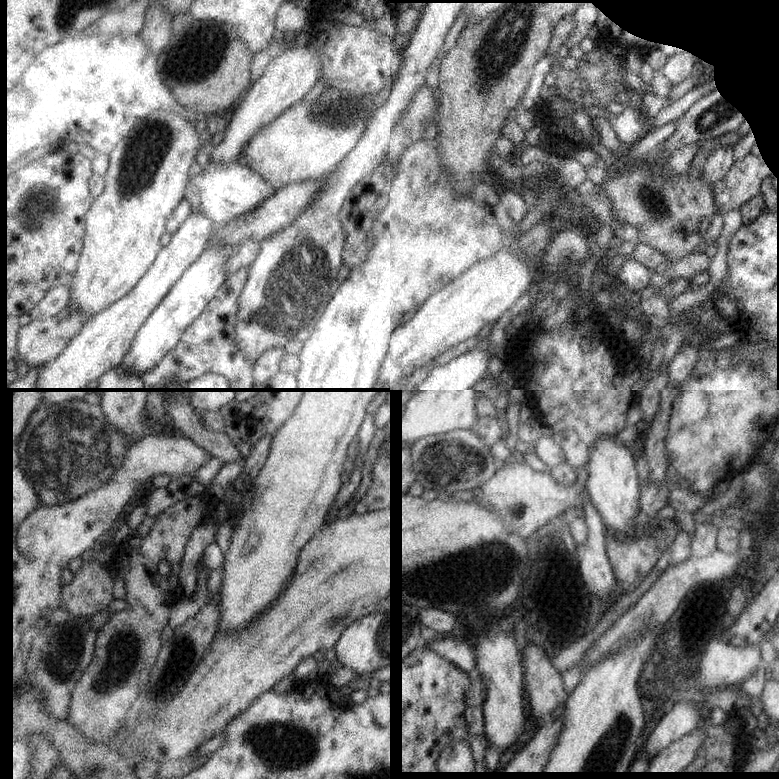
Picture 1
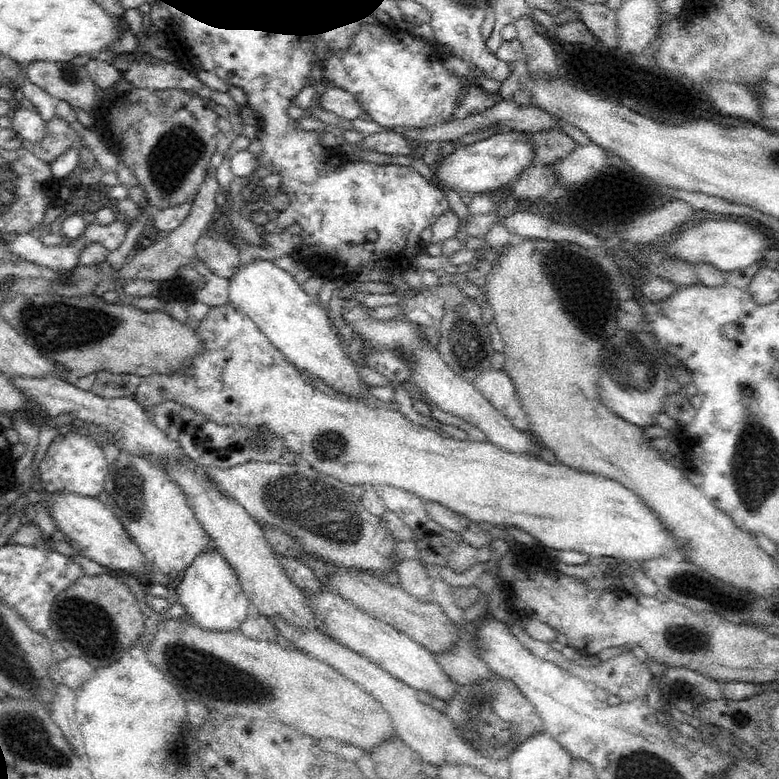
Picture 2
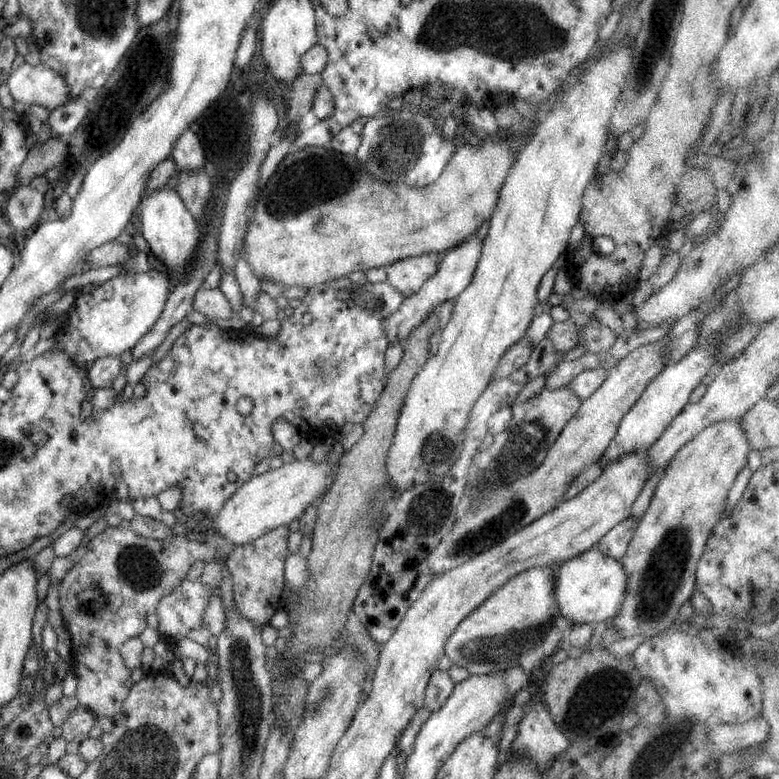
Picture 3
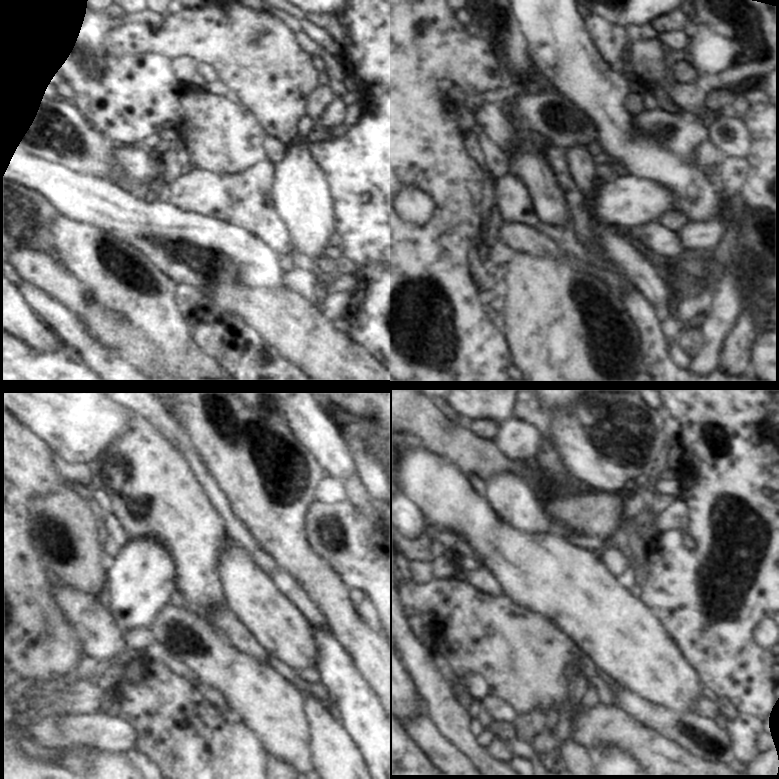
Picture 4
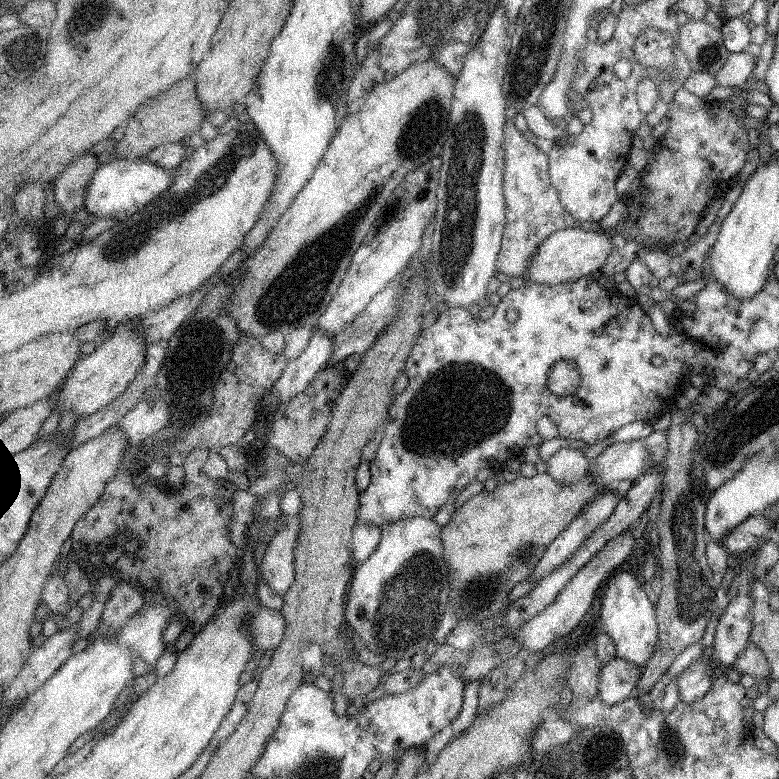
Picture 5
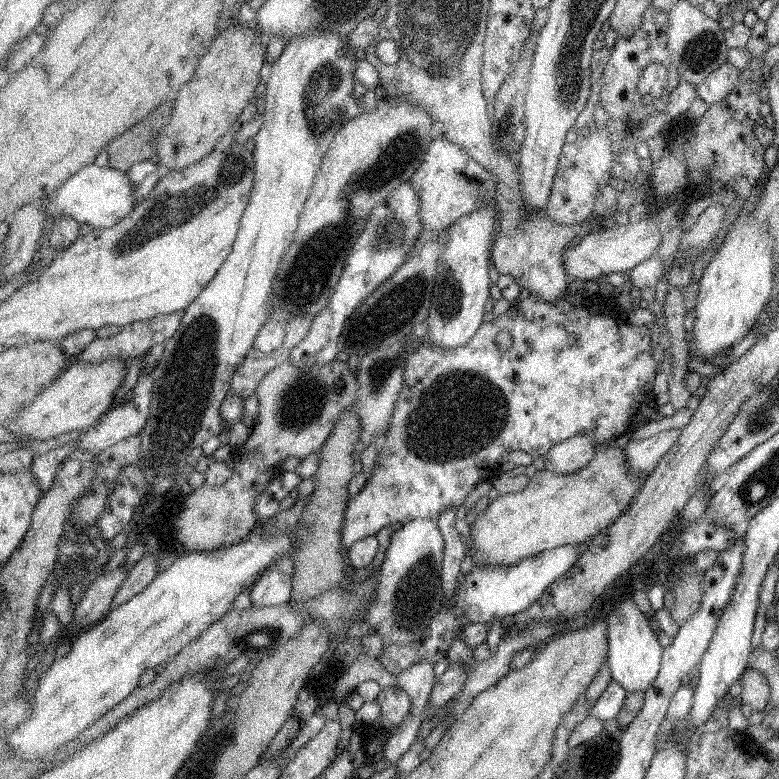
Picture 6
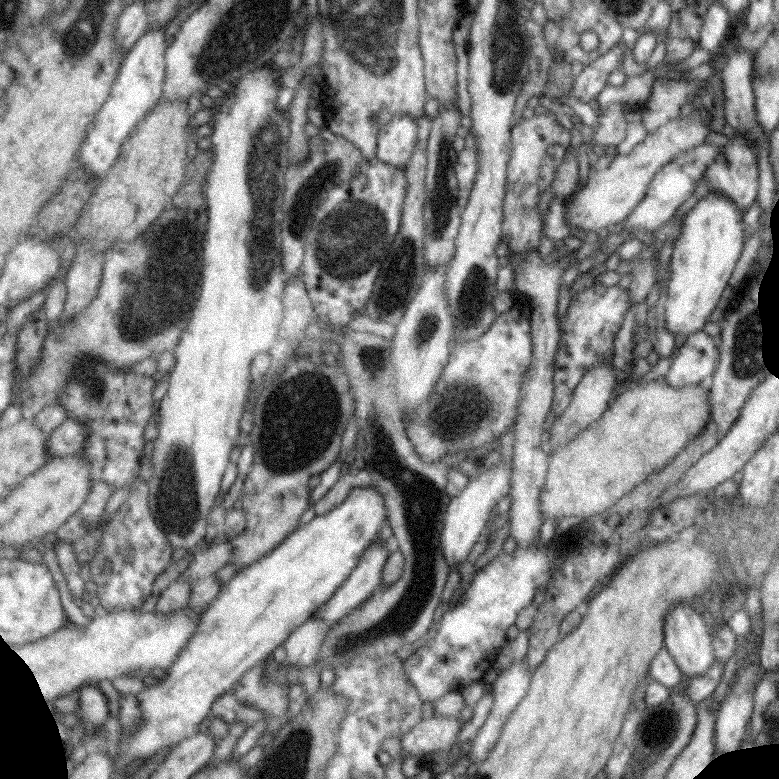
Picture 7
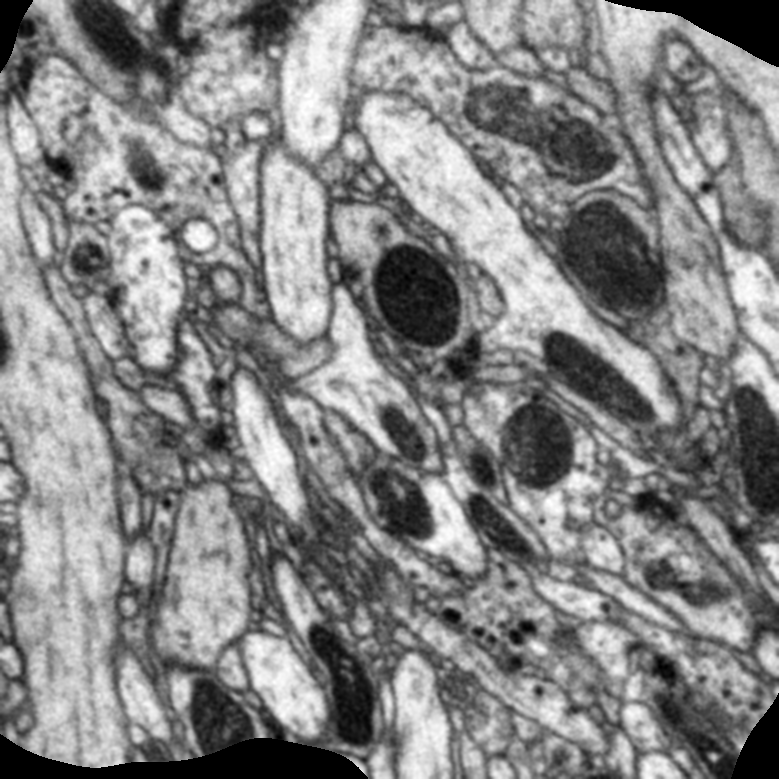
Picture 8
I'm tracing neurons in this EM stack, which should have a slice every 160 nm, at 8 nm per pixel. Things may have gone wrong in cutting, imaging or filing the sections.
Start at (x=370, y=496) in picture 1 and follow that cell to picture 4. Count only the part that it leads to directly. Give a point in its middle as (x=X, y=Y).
(x=518, y=438)

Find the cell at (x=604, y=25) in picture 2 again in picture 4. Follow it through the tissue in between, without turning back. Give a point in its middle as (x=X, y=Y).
(x=730, y=134)

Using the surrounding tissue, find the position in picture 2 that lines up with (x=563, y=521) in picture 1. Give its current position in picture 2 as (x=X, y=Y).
(x=509, y=213)

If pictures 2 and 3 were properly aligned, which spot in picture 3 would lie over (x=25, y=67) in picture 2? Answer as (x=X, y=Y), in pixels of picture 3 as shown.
(x=26, y=713)

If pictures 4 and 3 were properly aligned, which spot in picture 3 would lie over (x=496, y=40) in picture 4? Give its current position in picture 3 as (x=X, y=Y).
(x=32, y=360)

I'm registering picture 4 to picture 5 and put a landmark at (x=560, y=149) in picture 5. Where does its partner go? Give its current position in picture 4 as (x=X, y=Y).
(x=197, y=159)

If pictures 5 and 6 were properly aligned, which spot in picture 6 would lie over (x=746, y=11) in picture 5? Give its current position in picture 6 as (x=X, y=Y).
(x=746, y=11)

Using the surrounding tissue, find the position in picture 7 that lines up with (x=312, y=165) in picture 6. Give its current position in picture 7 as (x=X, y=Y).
(x=271, y=183)

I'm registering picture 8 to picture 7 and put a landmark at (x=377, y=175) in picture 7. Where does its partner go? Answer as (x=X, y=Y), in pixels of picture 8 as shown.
(x=572, y=503)

